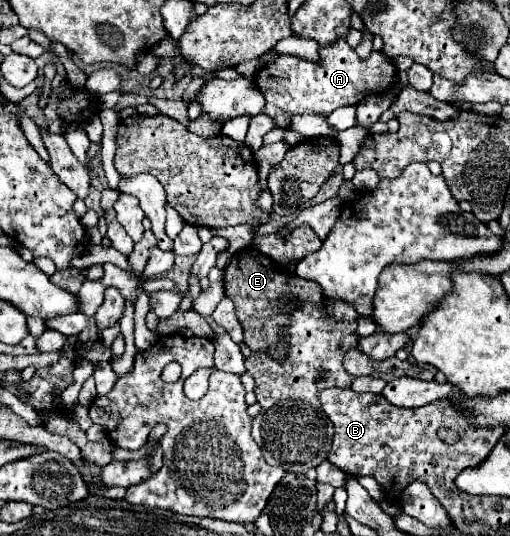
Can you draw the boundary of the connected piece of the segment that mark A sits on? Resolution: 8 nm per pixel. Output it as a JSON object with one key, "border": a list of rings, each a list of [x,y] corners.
{"border":[[[344,38],[336,40],[332,46],[320,48],[320,58],[324,62],[322,66],[304,58],[280,54],[254,76],[254,84],[266,98],[262,114],[270,116],[276,128],[290,128],[292,116],[296,114],[330,116],[340,106],[358,104],[370,94],[384,94],[394,86],[398,74],[394,62],[382,52],[372,52],[368,58],[358,58],[354,48],[348,46]]]}

